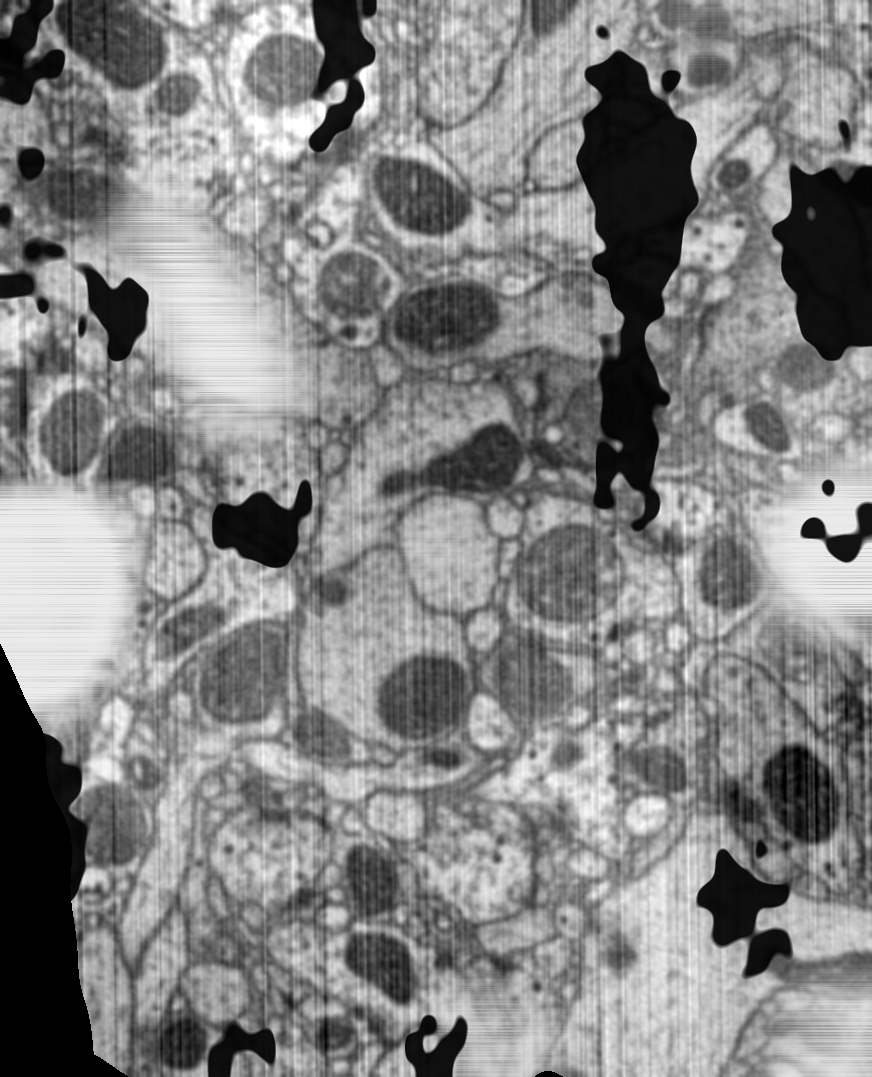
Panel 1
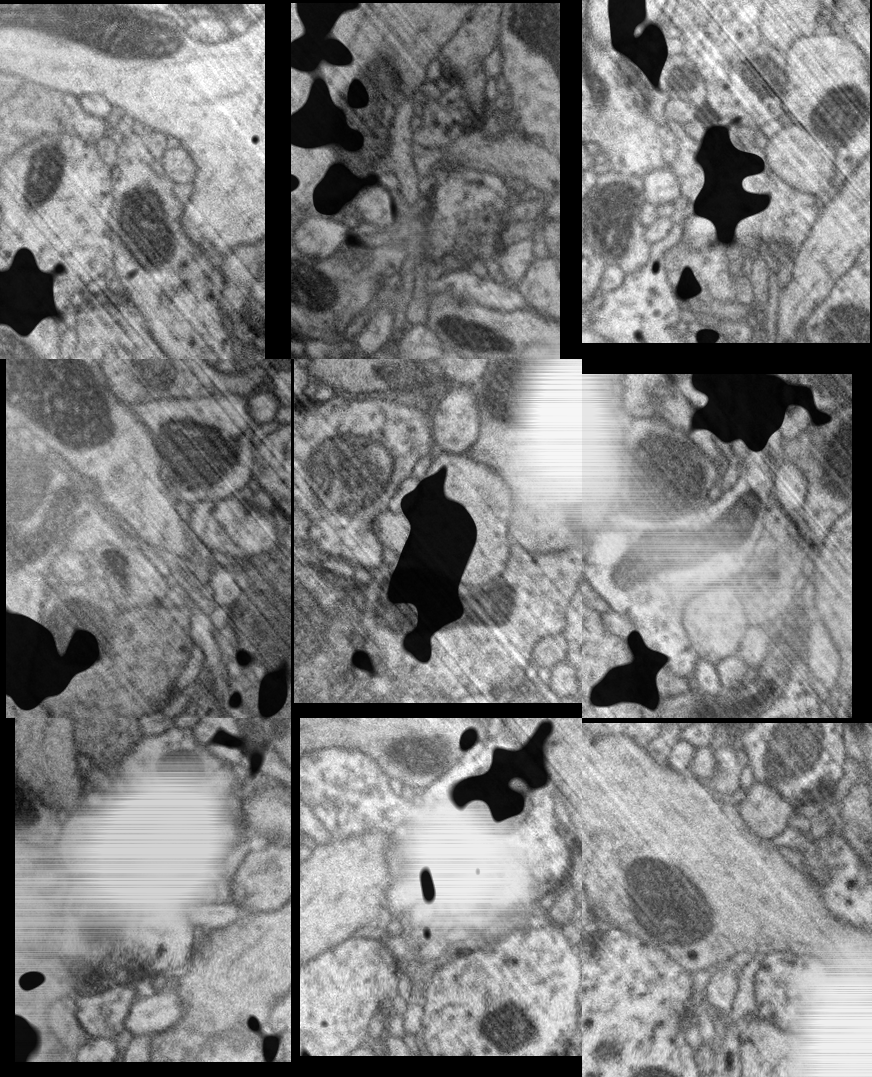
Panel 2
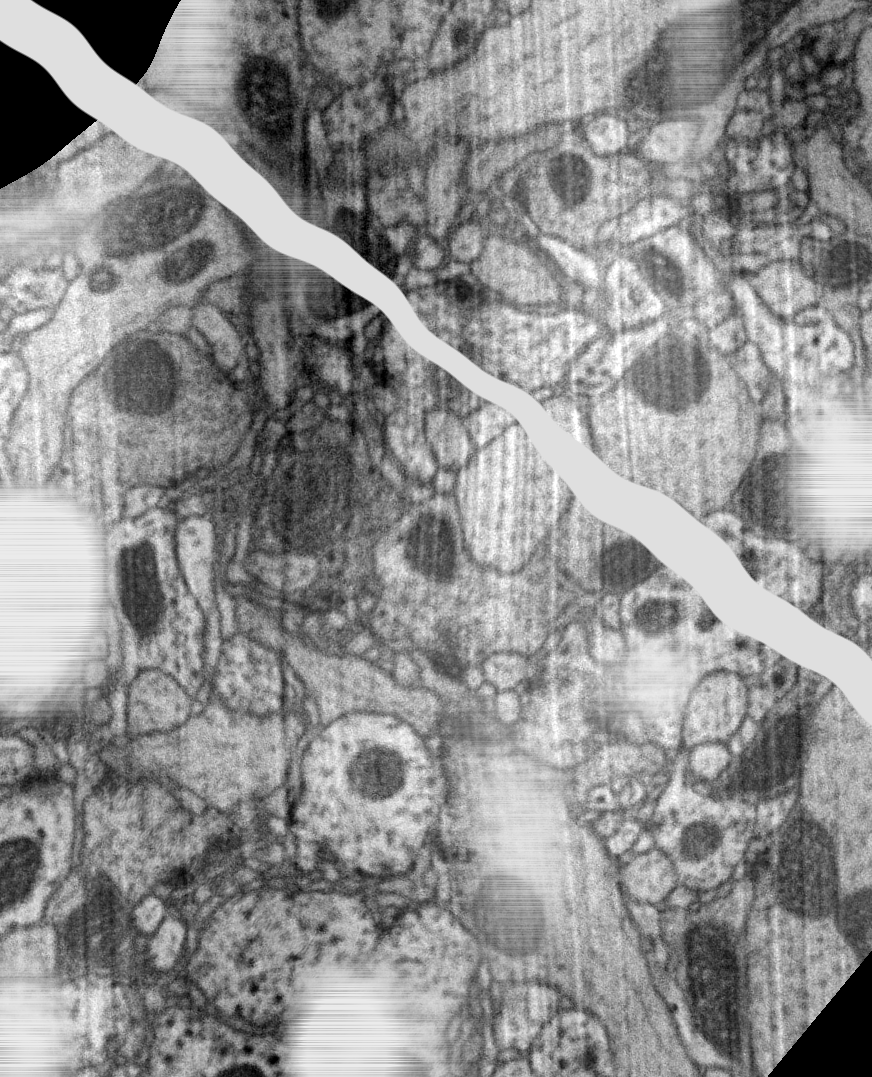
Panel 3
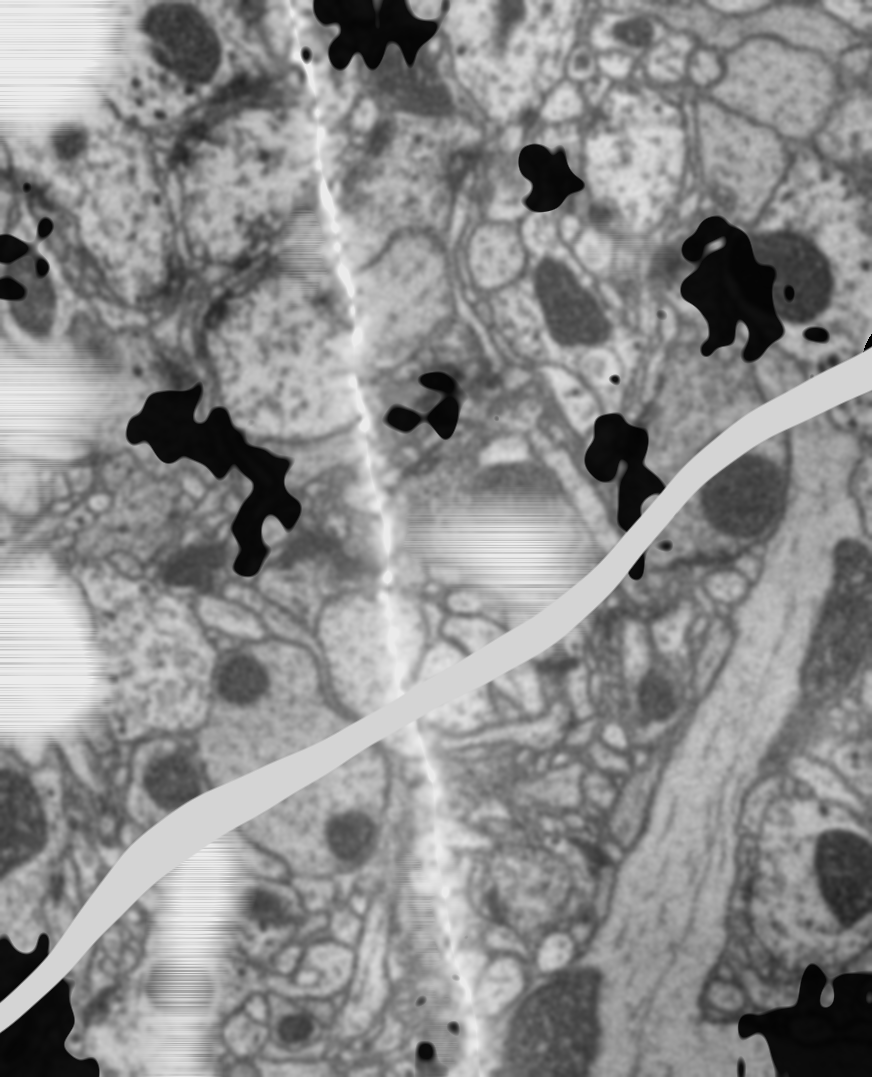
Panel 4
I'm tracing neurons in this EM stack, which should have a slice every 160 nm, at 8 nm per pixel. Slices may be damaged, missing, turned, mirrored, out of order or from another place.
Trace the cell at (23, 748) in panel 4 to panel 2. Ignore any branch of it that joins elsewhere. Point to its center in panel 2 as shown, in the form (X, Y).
(789, 487)

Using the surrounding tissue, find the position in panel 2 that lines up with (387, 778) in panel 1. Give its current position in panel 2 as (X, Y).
(553, 335)

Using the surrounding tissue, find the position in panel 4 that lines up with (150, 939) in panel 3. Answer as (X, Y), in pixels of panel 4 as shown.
(350, 87)

